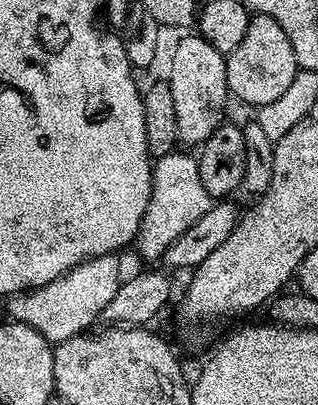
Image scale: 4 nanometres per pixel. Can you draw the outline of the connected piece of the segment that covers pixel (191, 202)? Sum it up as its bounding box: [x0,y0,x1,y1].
[135,150,214,261]

